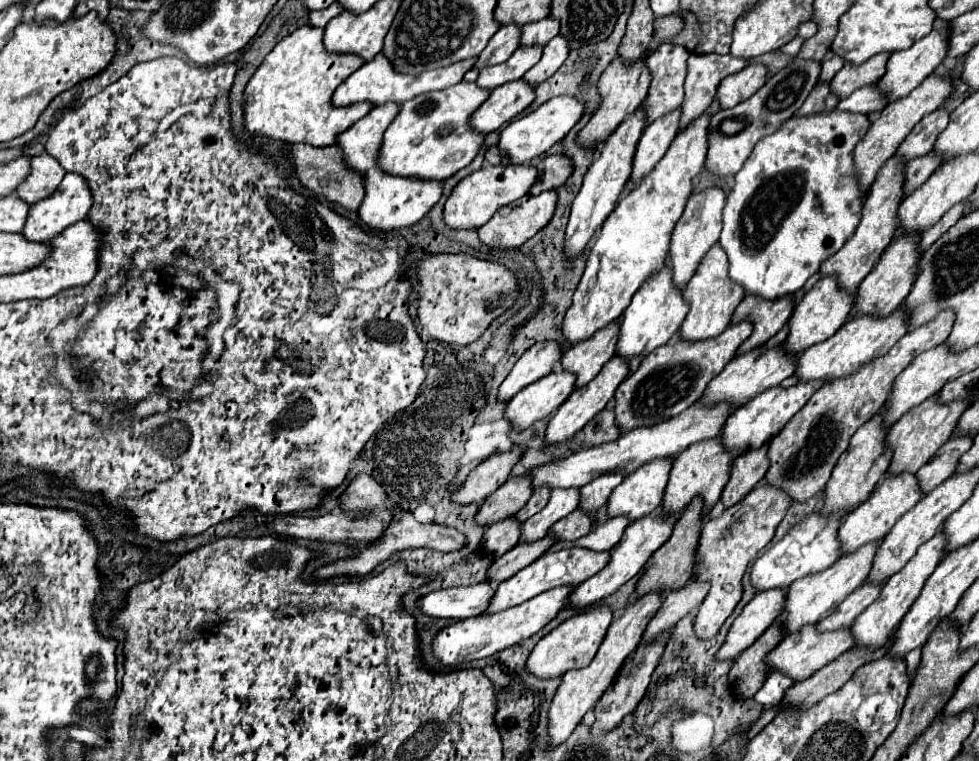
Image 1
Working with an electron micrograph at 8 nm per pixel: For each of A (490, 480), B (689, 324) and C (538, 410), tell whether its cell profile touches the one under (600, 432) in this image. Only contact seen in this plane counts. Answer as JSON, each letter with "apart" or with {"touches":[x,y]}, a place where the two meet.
{"A":"apart","B":"apart","C":"apart"}

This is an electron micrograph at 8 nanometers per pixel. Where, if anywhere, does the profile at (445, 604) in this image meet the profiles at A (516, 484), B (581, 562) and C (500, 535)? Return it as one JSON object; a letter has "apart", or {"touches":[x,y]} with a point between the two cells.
{"A":"apart","B":{"touches":[488,601]},"C":"apart"}

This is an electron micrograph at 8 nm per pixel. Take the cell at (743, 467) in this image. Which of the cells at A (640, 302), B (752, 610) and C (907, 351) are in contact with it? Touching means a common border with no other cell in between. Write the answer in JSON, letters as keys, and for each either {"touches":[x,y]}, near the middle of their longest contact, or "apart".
{"A":"apart","B":"apart","C":{"touches":[768,463]}}

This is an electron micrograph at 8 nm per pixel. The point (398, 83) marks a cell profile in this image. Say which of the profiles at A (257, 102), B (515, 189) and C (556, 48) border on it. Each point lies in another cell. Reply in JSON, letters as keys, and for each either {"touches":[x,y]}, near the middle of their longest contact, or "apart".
{"A":{"touches":[339,85]},"B":"apart","C":"apart"}

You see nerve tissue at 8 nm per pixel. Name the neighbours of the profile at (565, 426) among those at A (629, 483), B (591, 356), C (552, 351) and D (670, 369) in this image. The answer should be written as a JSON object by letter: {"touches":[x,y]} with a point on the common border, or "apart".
{"A":"apart","B":{"touches":[596,375]},"C":"apart","D":{"touches":[617,388]}}

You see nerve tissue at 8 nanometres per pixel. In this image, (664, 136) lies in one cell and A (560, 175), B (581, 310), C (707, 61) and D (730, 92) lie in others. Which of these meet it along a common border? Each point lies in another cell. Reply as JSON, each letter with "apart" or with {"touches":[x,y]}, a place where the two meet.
{"A":"apart","B":{"touches":[659,160]},"C":{"touches":[679,119]},"D":"apart"}

